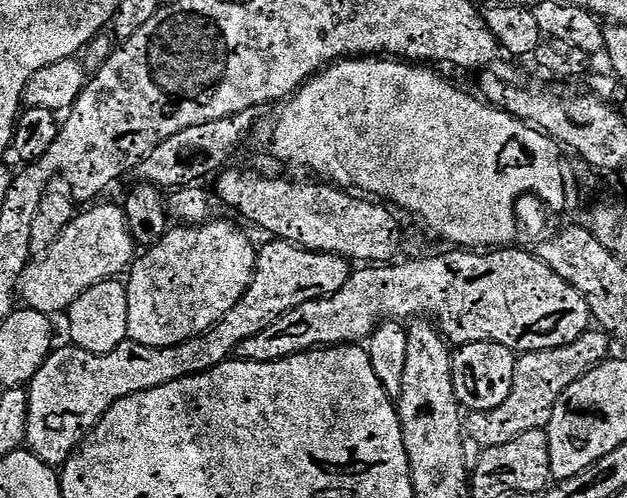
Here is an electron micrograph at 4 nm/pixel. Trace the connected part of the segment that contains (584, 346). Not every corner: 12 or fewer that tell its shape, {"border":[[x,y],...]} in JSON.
{"border":[[594,329],[520,353],[509,400],[468,413],[486,448],[550,427],[569,384],[597,365]]}

